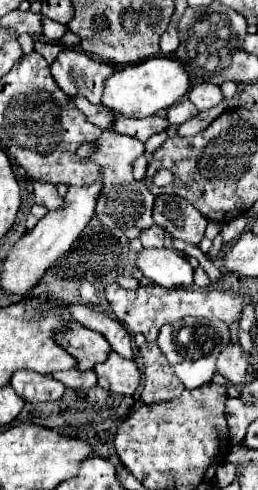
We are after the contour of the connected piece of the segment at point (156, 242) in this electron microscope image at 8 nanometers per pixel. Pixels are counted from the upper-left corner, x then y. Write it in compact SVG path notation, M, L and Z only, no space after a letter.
M153 225L151 229L143 231L139 239L141 239L141 243L143 243L145 249L149 249L149 247L157 247L157 249L165 247L165 245L163 245L163 243L165 243L165 231L163 231L159 225Z

